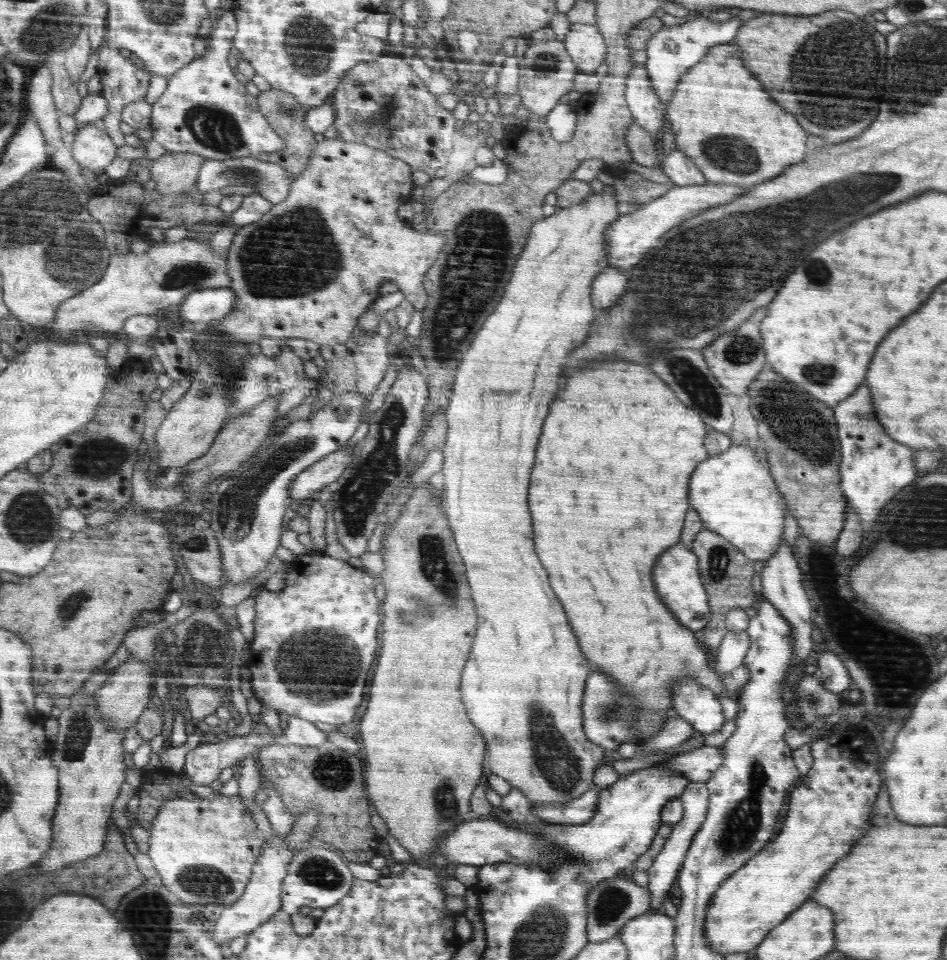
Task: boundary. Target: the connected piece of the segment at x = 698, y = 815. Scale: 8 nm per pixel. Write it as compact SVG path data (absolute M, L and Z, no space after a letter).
M691 782L682 796L683 816L682 819L671 826L672 832L663 845L662 850L656 856L653 864L648 868L648 893L652 896L650 899L649 912L662 911L664 897L670 896L670 890L679 877L679 871L682 870L684 859L687 856L688 847L691 846L692 839L698 834L700 827L706 820L708 812L710 812L710 790L707 789L705 783Z

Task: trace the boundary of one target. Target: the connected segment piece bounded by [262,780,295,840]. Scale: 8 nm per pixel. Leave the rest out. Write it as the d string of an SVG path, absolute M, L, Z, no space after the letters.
M263 780L262 790L268 795L268 800L263 802L262 809L272 825L275 836L278 840L284 840L292 832L292 826L295 824L294 817L286 811L280 794L271 783Z

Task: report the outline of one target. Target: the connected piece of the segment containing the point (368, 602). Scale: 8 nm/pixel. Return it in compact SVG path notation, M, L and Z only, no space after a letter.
M323 550L318 552L305 553L304 555L295 556L291 561L291 567L287 572L285 586L280 591L272 592L268 589L260 589L256 595L255 615L254 618L254 638L251 640L249 648L249 659L244 664L251 673L251 686L255 696L261 706L268 706L272 710L277 710L281 714L304 718L312 724L316 722L328 722L328 724L346 724L354 720L358 706L362 704L364 698L364 686L366 686L366 676L368 670L372 668L372 662L376 660L376 650L378 650L378 626L380 626L380 612L378 612L378 600L374 596L374 575L366 574L366 570L356 570L350 564L342 562L338 558L328 556Z

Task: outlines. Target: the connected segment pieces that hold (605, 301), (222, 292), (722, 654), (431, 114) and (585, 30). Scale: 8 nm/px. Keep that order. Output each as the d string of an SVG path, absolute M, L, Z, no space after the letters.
M608 267L608 272L600 272L596 276L596 288L592 288L592 308L608 308L612 306L618 296L626 288L626 272L620 272L620 269Z
M216 288L194 292L183 304L180 315L184 322L214 323L236 311L237 295L233 288Z
M728 631L714 655L716 676L730 673L742 665L750 648L750 637L746 631Z
M385 54L370 62L358 63L342 79L331 96L334 126L345 141L364 143L408 161L435 179L434 172L446 166L457 128L456 116L442 108L434 94L420 82L400 54Z
M572 23L563 39L580 73L595 73L606 59L607 44L596 24Z

